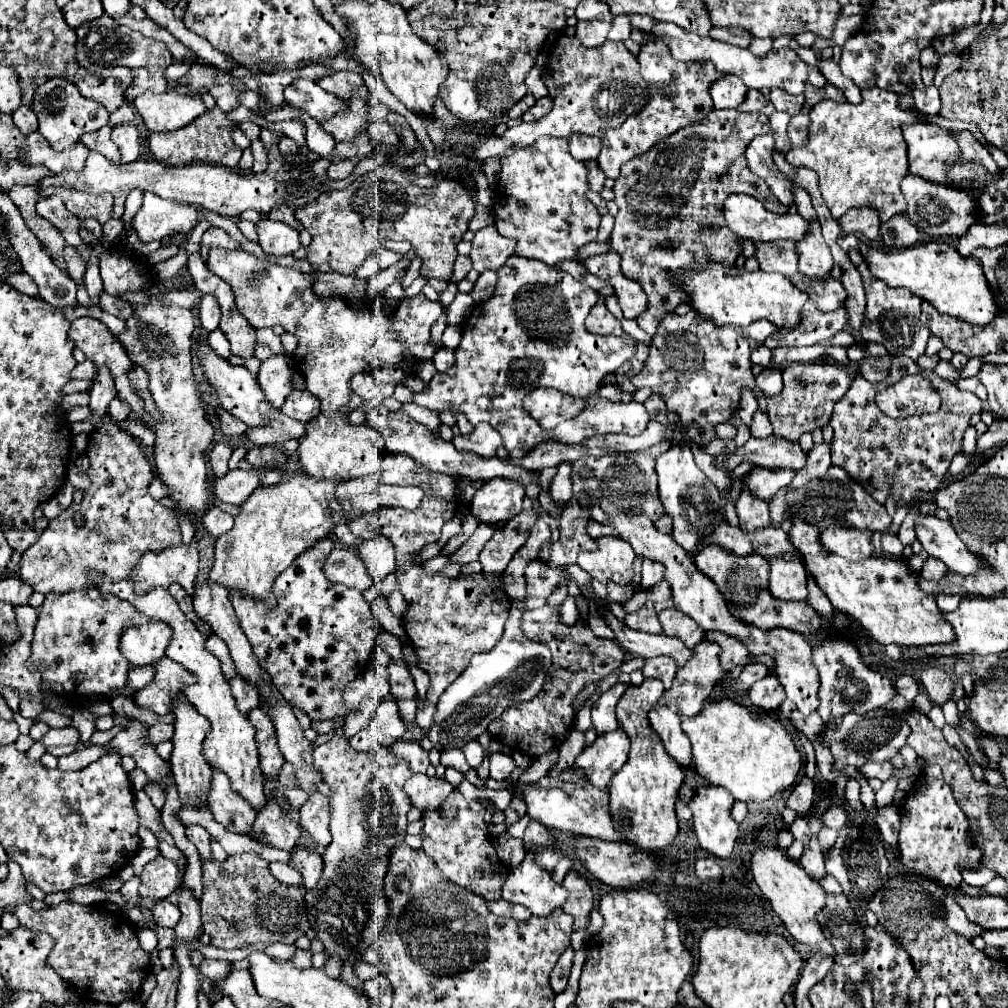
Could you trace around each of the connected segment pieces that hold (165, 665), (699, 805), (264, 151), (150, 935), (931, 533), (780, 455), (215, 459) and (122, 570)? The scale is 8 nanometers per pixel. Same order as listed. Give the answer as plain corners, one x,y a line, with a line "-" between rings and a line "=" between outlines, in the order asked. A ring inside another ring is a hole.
162,657
156,665
156,675
152,683
148,683
144,689
134,693
134,701
140,707
146,707
158,715
166,715
174,709
174,701
186,701
186,695
182,693
182,685
192,685
194,677
182,669
182,665
170,661
168,657
=
712,783
698,785
694,789
694,795
688,801
688,807
692,811
694,831
696,831
696,837
700,841
700,847
716,857
722,857
722,859
726,859
732,853
734,843
738,839
738,823
734,821
734,817
730,813
732,805
734,805
734,797
726,791
726,787
712,785
=
256,139
256,141
252,141
250,149
254,153
254,167
252,167
252,171
256,171
256,173
264,171
268,167
268,147
260,139
=
140,927
140,931
138,931
138,941
140,941
140,947
142,947
144,951
148,951
148,953
152,953
152,951
156,949
156,945
158,945
156,933
154,933
152,929
148,929
148,927
=
918,515
914,529
924,551
944,561
948,569
962,575
982,571
982,559
966,549
950,521
942,521
936,515
=
770,435
766,439
750,439
744,447
740,447
734,455
716,457
716,465
720,471
730,473
742,461
750,461
756,467
794,467
802,469
806,465
806,451
794,441
786,441
778,435
=
224,443
214,445
214,449
208,453
210,465
212,465
212,473
216,477
224,477
228,473
228,459
230,459
230,455
232,455
232,447
228,447
=
110,421
96,427
90,433
86,455
90,459
90,469
86,471
90,477
90,489
84,491
84,499
80,505
70,505
64,513
50,521
50,525
42,531
38,541
30,545
22,553
20,561
20,577
38,593
68,593
70,589
82,589
94,585
96,577
108,577
110,581
122,581
136,567
138,559
146,551
162,551
166,547
180,545
180,527
172,509
162,507
156,499
150,497
148,487
154,479
152,465
148,457
142,453
140,443
120,427
-
80,513
84,517
82,525
76,525
74,515

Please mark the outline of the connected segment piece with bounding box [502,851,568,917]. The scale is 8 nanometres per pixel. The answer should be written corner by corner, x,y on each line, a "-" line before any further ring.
528,851
522,863
510,871
502,887
502,897
528,907
536,917
548,917
556,907
562,907
568,891
538,865
536,853

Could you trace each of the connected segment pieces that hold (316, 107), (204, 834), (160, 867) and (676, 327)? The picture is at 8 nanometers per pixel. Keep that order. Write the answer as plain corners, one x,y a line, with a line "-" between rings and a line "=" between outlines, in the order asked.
294,81
286,87
284,97
290,105
304,109
316,121
330,121
334,115
346,111
346,101
326,93
314,81
=
190,825
190,827
186,827
186,837
196,845
202,861
210,861
210,859
212,859
210,833
208,833
204,827
200,827
200,825
=
158,855
150,861
140,875
140,897
142,899
164,899
168,897
180,881
180,871
174,861
=
672,313
660,321
660,327
650,343
650,355
644,361
642,371
634,375
632,381
638,389
650,387
654,393
662,395
668,411
678,413
682,425
698,425
704,433
700,435
698,447
703,449
716,439
715,432
708,432
708,423
712,427
726,423
736,413
742,387
750,387
756,395
762,393
752,375
750,353
776,329
778,327
770,321
754,321
746,327
718,327
712,321
694,317
694,313
680,317

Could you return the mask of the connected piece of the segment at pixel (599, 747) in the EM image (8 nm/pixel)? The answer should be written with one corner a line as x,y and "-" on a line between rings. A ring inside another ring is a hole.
622,729
602,733
576,757
572,769
584,769
594,787
606,789
612,775
626,763
628,749
630,741

